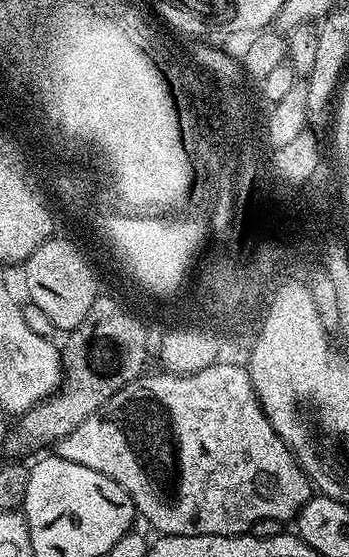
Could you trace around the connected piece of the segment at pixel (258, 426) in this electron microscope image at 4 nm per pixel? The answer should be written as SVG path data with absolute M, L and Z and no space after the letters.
M218 360L212 366L203 368L195 374L174 374L172 372L160 372L161 374L146 373L134 382L128 382L122 390L116 392L106 400L75 432L70 432L59 440L55 447L56 457L63 460L71 460L75 464L83 464L83 468L95 468L95 472L103 472L127 496L131 496L134 511L141 514L154 526L158 535L174 534L175 536L203 536L214 534L215 536L234 537L238 534L250 533L252 525L259 520L274 518L284 524L296 519L297 513L314 497L315 491L303 468L298 464L297 457L287 448L285 441L277 435L275 428L269 422L269 417L263 412L263 408L257 399L255 388L251 384L251 376L244 365L236 366L233 362Z

